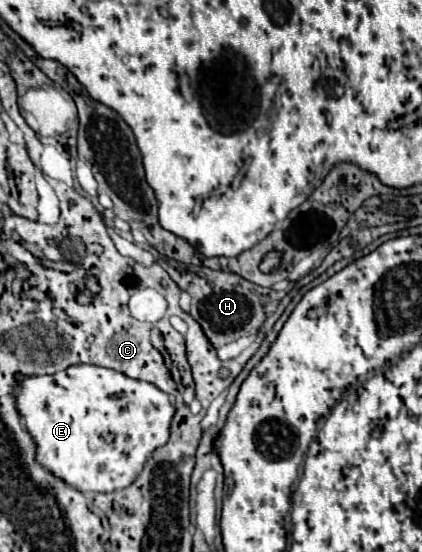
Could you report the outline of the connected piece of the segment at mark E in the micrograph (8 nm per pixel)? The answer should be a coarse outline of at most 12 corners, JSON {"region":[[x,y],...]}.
{"region":[[114,369],[22,377],[38,461],[82,493],[166,445],[170,395]]}

